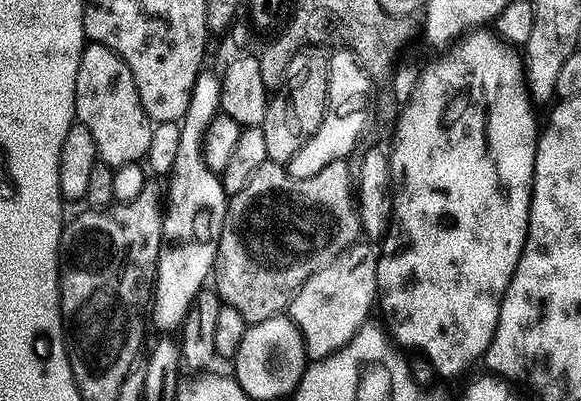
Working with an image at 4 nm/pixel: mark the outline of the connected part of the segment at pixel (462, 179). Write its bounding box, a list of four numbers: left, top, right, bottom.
[377,28,538,374]

